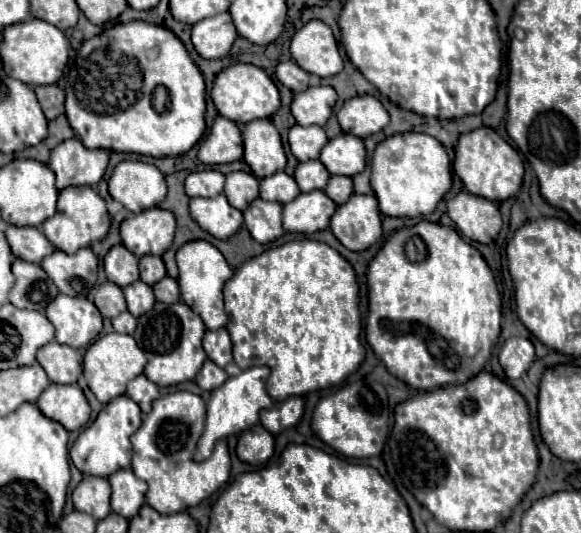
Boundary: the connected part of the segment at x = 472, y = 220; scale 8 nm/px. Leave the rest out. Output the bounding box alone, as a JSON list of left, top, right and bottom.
[447,189,501,243]

